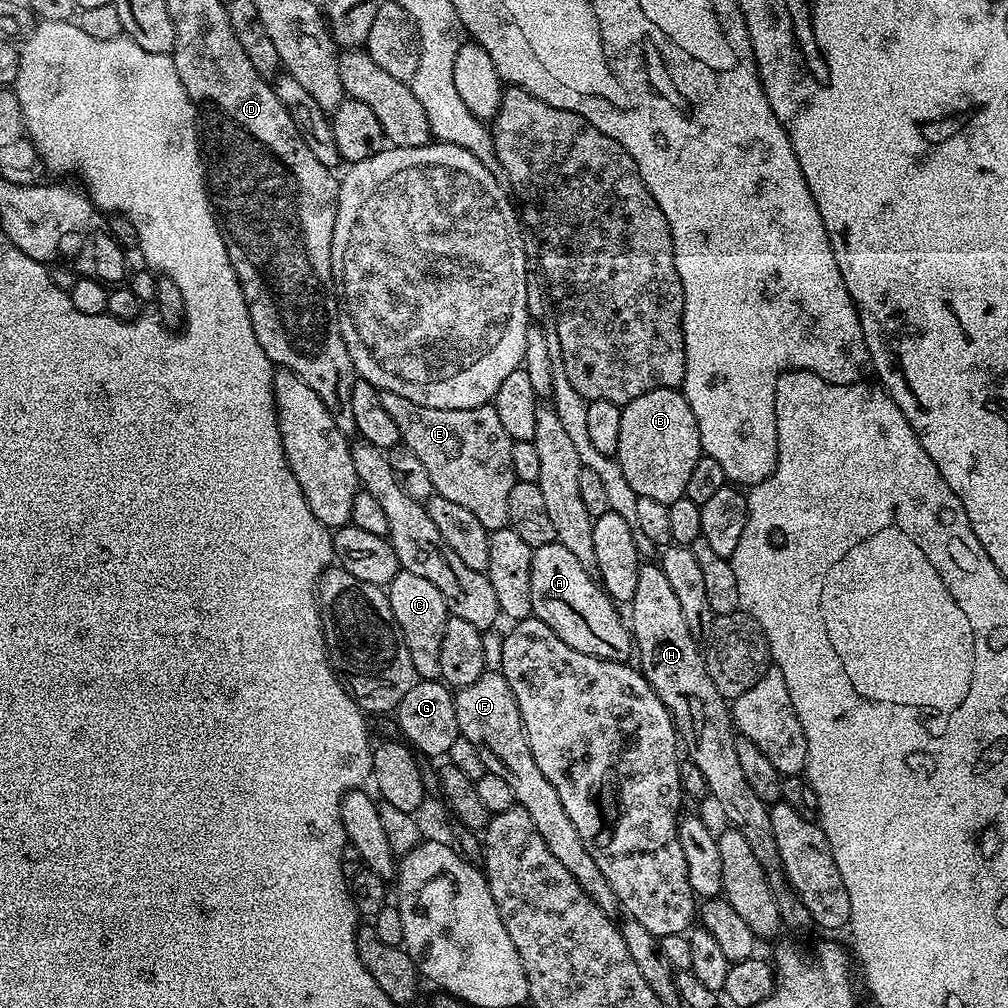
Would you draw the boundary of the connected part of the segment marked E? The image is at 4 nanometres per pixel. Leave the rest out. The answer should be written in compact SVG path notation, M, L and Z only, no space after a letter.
M380 392L382 406L390 413L390 418L400 431L401 441L426 466L426 474L430 474L435 495L450 498L450 502L470 510L482 526L486 526L489 533L507 528L509 509L509 495L511 488L516 484L514 466L510 466L510 450L513 440L502 426L498 418L498 410L491 404L483 404L477 408L455 408L454 410L438 410L430 406L418 406L418 402L410 402L410 398L402 398L402 394L393 392Z

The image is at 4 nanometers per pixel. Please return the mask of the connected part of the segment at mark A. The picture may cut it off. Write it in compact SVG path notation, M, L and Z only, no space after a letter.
M555 542L533 548L530 562L532 616L546 622L566 646L603 660L629 659L634 652L631 627L620 617L621 609L608 597L597 577L588 572L566 546Z

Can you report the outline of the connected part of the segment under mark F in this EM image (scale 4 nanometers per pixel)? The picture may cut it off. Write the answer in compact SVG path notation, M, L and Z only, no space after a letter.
M486 670L478 682L470 682L470 686L459 689L455 698L460 734L474 742L474 750L478 750L478 758L482 758L485 769L501 776L509 784L510 790L514 790L517 805L530 814L550 854L554 854L554 858L558 858L558 862L562 862L562 866L574 874L578 886L590 894L603 912L615 913L620 908L620 900L614 894L614 886L606 882L606 874L602 874L598 862L594 862L590 850L586 850L582 843L574 822L570 822L570 814L566 814L566 806L562 806L558 790L546 782L546 774L538 770L538 762L534 762L534 754L530 754L528 735L524 732L522 714L518 710L514 690L510 690L510 682L506 682L500 671Z

